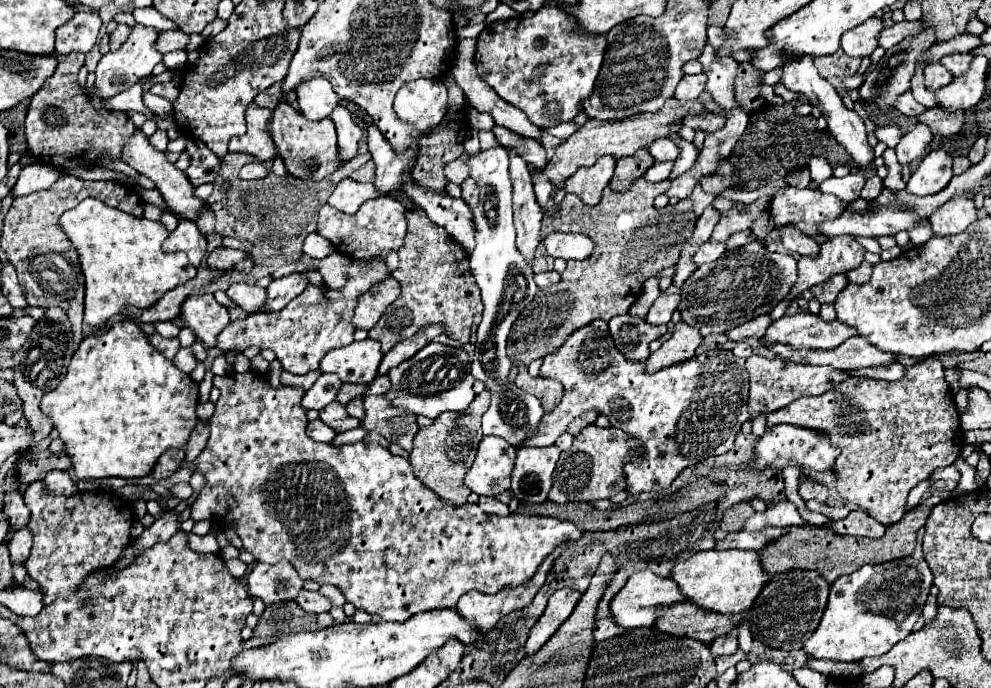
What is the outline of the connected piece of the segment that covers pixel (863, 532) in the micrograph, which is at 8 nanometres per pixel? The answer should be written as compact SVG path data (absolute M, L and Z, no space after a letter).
M853 510L849 512L847 518L837 522L831 520L829 526L839 534L855 534L855 536L869 536L869 538L881 538L885 534L885 526L873 520L863 510Z

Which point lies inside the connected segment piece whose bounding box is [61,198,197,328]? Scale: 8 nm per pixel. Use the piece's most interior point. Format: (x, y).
(121, 257)

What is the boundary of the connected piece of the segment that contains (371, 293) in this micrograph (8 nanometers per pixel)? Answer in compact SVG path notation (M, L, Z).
M393 276L375 282L373 288L369 288L359 296L353 316L353 326L365 330L373 328L377 320L383 316L383 312L387 310L387 306L399 298L399 294L401 294L401 286Z

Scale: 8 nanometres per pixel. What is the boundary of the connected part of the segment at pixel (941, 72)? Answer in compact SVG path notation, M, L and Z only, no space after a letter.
M939 62L937 64L929 64L925 68L925 88L927 90L937 90L937 88L949 84L951 80L953 80L951 72L945 70L945 66L941 66Z

